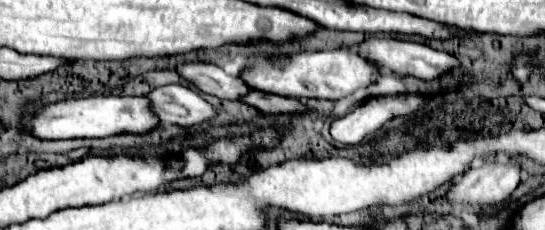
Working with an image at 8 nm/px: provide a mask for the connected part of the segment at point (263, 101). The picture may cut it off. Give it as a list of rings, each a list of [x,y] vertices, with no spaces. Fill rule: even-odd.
[[[252,90],[248,96],[242,98],[242,102],[258,108],[264,114],[304,114],[308,112],[308,106],[296,98],[266,94],[260,90]]]

